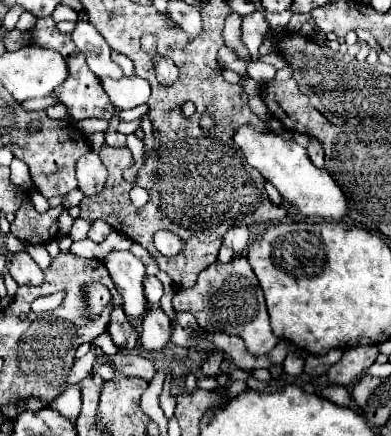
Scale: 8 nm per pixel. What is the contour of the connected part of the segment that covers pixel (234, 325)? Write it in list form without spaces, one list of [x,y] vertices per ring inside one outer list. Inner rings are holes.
[[[237,255],[229,263],[215,261],[205,271],[201,271],[197,283],[191,289],[179,289],[173,295],[173,309],[193,313],[199,327],[205,327],[207,331],[221,331],[241,337],[247,345],[247,351],[257,357],[269,353],[279,341],[279,337],[271,331],[263,291],[245,255]]]

